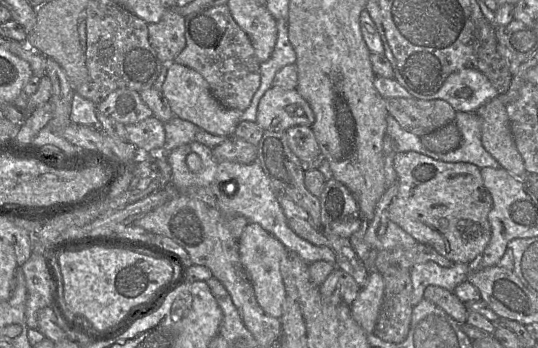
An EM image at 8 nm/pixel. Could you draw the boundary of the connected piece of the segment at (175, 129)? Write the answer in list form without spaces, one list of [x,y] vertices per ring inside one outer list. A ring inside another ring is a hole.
[[[174,116],[164,123],[165,142],[163,151],[170,152],[172,149],[191,142],[198,142],[209,148],[227,141],[233,136],[219,136],[211,134],[195,124]]]

